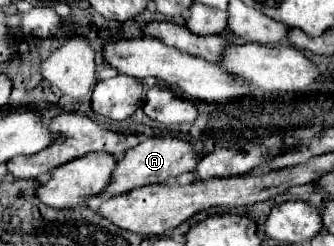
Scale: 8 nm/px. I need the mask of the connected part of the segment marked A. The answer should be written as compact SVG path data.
M152 136L124 154L124 158L118 162L118 168L114 170L110 188L102 196L122 194L122 192L128 192L130 188L136 188L142 184L168 182L168 178L178 178L182 174L192 172L198 166L198 162L200 162L200 156L188 140L180 140L180 138L172 138L172 136Z

